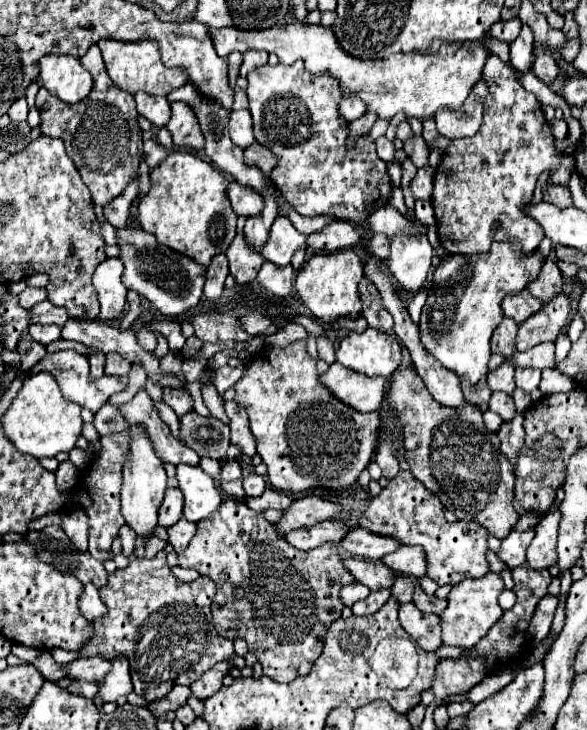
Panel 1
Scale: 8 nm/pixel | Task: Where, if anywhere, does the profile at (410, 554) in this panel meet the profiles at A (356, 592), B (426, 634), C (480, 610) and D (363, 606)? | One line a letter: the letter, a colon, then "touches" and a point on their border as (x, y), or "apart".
A: apart
B: apart
C: apart
D: apart

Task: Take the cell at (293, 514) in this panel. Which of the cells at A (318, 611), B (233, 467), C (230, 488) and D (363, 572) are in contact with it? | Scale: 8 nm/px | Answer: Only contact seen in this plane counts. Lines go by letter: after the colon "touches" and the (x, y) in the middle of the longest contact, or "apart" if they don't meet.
A: touches (276, 531)
B: apart
C: apart
D: apart

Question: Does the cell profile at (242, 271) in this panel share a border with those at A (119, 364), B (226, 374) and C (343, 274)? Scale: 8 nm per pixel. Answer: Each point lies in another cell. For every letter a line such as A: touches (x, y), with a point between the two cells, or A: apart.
A: apart
B: apart
C: apart

